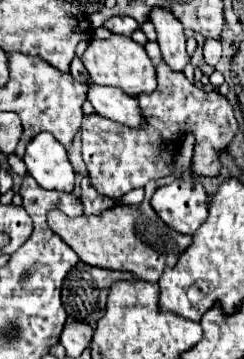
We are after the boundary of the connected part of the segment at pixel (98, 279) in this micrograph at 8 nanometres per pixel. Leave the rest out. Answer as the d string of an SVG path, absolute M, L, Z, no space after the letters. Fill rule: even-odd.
M78 262L62 284L62 304L66 314L94 328L106 312L110 286L118 280L134 280L134 276L130 272L114 272Z

